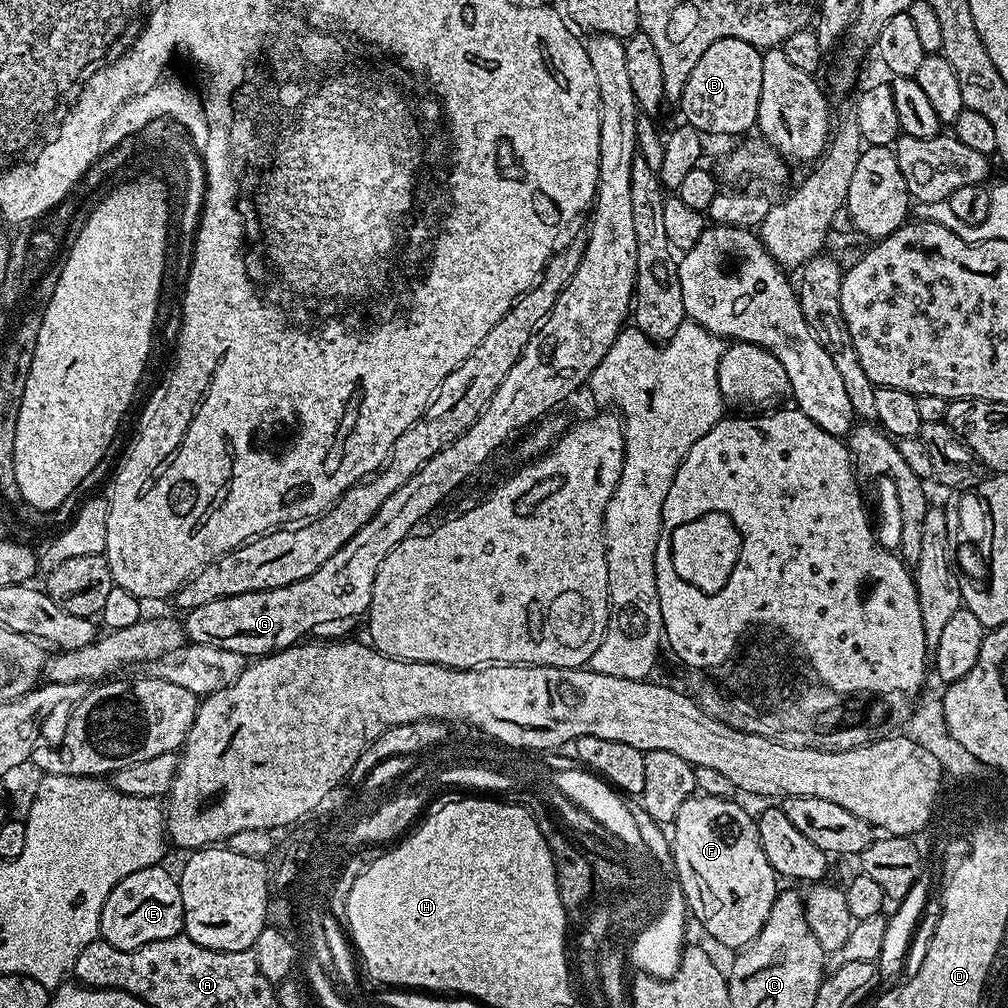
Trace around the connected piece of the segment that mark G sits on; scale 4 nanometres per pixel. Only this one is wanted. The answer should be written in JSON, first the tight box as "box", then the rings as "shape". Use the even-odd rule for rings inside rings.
{"box":[183,32,642,658],"shape":[[[601,32],[589,35],[584,45],[586,54],[590,58],[590,67],[594,69],[594,78],[598,82],[598,98],[600,99],[600,149],[598,150],[598,182],[596,183],[596,199],[591,205],[592,225],[588,228],[588,241],[583,241],[582,251],[580,253],[580,261],[578,262],[578,270],[574,270],[574,274],[570,278],[570,282],[562,290],[562,294],[558,294],[558,298],[554,302],[554,306],[550,310],[550,314],[544,319],[542,327],[537,331],[535,336],[530,338],[530,342],[526,342],[526,350],[522,350],[522,354],[518,358],[518,362],[514,362],[514,366],[510,366],[510,374],[506,374],[506,378],[502,378],[502,386],[498,386],[498,390],[494,390],[494,398],[490,398],[490,402],[482,410],[482,414],[470,426],[470,430],[466,430],[466,434],[462,434],[450,446],[446,446],[442,450],[438,450],[438,454],[434,454],[434,458],[430,458],[430,462],[426,462],[426,466],[422,466],[422,470],[418,470],[410,477],[408,481],[402,485],[399,490],[394,490],[394,494],[390,494],[390,498],[386,498],[386,502],[382,502],[382,506],[378,510],[378,514],[374,514],[374,518],[370,518],[370,522],[366,522],[366,526],[362,526],[362,530],[358,530],[358,534],[354,534],[354,538],[350,538],[350,542],[346,542],[346,546],[342,546],[342,550],[338,550],[338,554],[334,554],[334,558],[326,558],[326,562],[322,562],[322,566],[318,566],[318,570],[314,570],[314,574],[310,574],[306,578],[302,578],[298,582],[294,582],[290,586],[282,586],[281,588],[271,588],[270,590],[262,590],[261,592],[251,592],[250,594],[238,594],[237,596],[223,596],[214,602],[206,602],[206,606],[198,606],[192,609],[183,617],[184,635],[191,643],[205,644],[206,646],[218,646],[222,650],[234,650],[234,654],[242,654],[246,658],[259,658],[274,652],[279,652],[282,648],[290,648],[293,644],[303,641],[307,632],[316,631],[320,638],[340,638],[348,632],[356,624],[356,616],[363,617],[365,613],[371,609],[372,595],[374,594],[374,578],[378,574],[378,566],[382,566],[382,562],[390,554],[390,550],[394,550],[394,546],[398,546],[409,536],[417,531],[416,524],[420,524],[463,480],[468,480],[488,459],[491,458],[492,452],[496,452],[519,428],[527,429],[529,426],[535,425],[537,422],[545,419],[567,396],[575,394],[579,388],[583,389],[587,385],[588,380],[594,374],[594,370],[598,366],[598,362],[602,362],[602,358],[606,358],[606,354],[610,350],[610,346],[614,346],[614,338],[620,333],[621,328],[625,327],[627,318],[634,308],[634,293],[636,290],[636,259],[638,258],[638,242],[634,234],[634,213],[630,199],[630,166],[634,166],[634,158],[638,154],[636,148],[636,123],[642,119],[642,113],[636,106],[634,98],[634,86],[630,86],[630,78],[626,67],[626,50],[624,49],[624,41],[619,40],[617,36],[610,34],[602,34]]]}

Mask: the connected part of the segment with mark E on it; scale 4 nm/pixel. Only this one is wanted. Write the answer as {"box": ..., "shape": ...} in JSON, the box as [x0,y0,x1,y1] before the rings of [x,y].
{"box":[100,866,184,950],"shape":[[[164,866],[143,868],[118,882],[102,906],[100,936],[118,950],[134,950],[150,942],[181,935],[184,930],[184,911],[180,881]]]}

